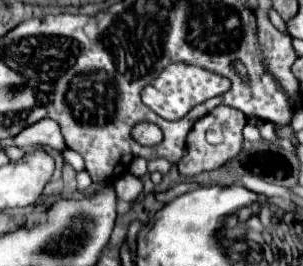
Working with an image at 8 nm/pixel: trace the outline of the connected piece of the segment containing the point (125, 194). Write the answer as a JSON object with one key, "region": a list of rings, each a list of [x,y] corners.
{"region":[[[125,172],[121,174],[115,182],[115,192],[117,192],[117,198],[119,200],[125,200],[125,202],[133,202],[137,200],[137,196],[143,192],[143,182],[139,178],[135,178],[131,172]]]}

